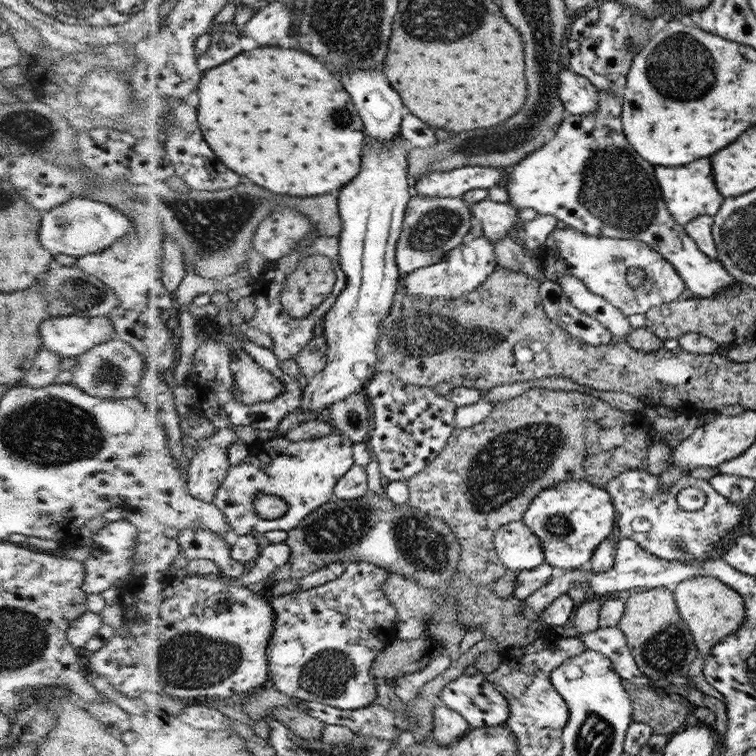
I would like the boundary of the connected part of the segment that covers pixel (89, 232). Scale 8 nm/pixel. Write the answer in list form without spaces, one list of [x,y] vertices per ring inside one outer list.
[[[75,197],[41,215],[39,240],[53,255],[68,254],[78,259],[108,248],[130,229],[134,229],[134,222],[123,212],[88,197]]]

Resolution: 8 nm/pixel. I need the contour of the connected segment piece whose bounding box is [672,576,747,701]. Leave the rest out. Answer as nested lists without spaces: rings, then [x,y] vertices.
[[[713,576],[689,578],[679,582],[672,590],[678,603],[679,614],[682,616],[683,622],[687,624],[688,631],[694,636],[698,657],[690,665],[688,674],[693,682],[693,687],[702,694],[724,701],[723,695],[706,681],[703,672],[704,664],[706,663],[706,655],[716,647],[716,644],[719,644],[726,636],[734,635],[744,626],[747,617],[745,600],[734,587],[728,586],[727,583]]]

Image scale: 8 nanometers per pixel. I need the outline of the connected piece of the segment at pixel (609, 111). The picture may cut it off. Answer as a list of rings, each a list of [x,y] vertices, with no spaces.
[[[606,89],[598,90],[598,94],[600,94],[600,101],[594,113],[566,114],[553,139],[546,141],[540,149],[510,168],[507,173],[508,182],[504,184],[510,196],[508,204],[518,209],[532,208],[538,215],[551,214],[558,218],[561,225],[564,224],[589,235],[647,242],[652,249],[671,262],[672,267],[686,282],[688,290],[699,298],[716,298],[720,292],[734,288],[740,282],[729,274],[722,263],[703,254],[695,239],[686,233],[686,226],[672,218],[667,204],[663,202],[662,191],[652,164],[648,164],[636,154],[631,141],[624,135],[622,96],[608,93]]]

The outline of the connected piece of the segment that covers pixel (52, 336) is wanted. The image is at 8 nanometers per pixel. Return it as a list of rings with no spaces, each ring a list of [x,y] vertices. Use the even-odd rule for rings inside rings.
[[[80,315],[49,316],[40,324],[39,331],[43,346],[58,353],[60,358],[78,357],[94,346],[104,344],[117,337],[112,321],[107,315],[92,318]]]

